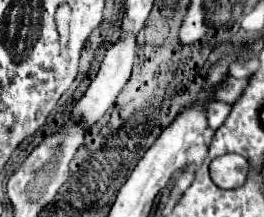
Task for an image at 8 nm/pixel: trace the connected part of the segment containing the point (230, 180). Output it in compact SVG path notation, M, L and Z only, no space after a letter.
M226 154L210 164L210 176L216 186L220 188L238 188L238 184L244 184L248 172L248 164L238 154Z

